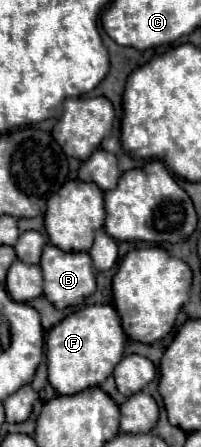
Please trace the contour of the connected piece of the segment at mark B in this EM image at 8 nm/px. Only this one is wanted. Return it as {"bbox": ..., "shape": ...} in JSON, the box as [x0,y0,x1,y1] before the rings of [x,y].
{"bbox":[40,245,96,309],"shape":[[[46,245],[44,253],[42,253],[40,267],[44,271],[44,297],[54,307],[64,309],[68,305],[78,305],[96,291],[94,267],[92,267],[92,259],[86,251],[66,253],[66,251],[60,251],[56,245]]]}

